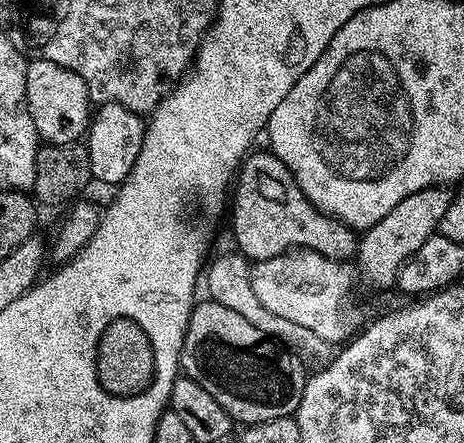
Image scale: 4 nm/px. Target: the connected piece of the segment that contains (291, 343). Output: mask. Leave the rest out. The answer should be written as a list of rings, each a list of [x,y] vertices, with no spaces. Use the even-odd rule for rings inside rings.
[[[232,253],[232,255],[219,255],[215,260],[213,259],[210,260],[205,271],[206,294],[210,299],[225,305],[225,309],[233,309],[233,313],[245,317],[245,321],[250,321],[266,335],[279,340],[287,350],[292,351],[302,361],[304,367],[322,369],[330,365],[333,358],[332,343],[323,340],[322,337],[317,337],[317,333],[305,329],[305,325],[297,325],[294,321],[288,321],[286,317],[277,317],[277,313],[273,313],[270,309],[265,309],[265,305],[261,305],[257,293],[253,293],[252,264],[247,256]]]

